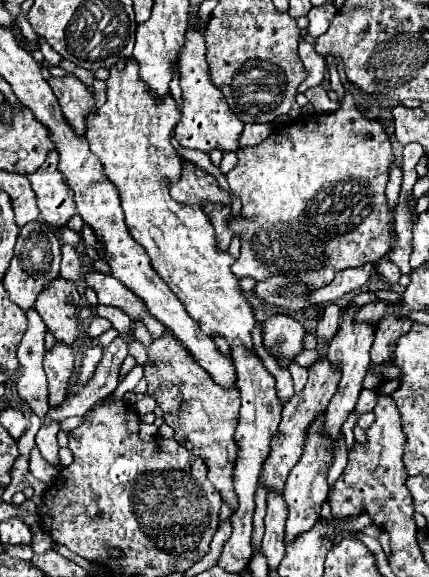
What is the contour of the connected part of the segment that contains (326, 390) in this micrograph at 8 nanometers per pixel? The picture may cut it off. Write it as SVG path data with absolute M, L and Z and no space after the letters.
M326 358L318 360L314 366L308 368L308 382L306 388L302 392L296 392L282 410L282 422L278 426L278 434L272 438L272 450L270 456L264 462L264 468L260 472L260 484L266 490L274 490L274 492L282 492L286 478L290 474L290 470L294 468L294 464L300 460L302 456L302 448L306 442L306 428L320 416L324 414L330 398L334 396L336 388L338 388L338 378L340 374L334 372L334 368L330 366L330 362Z

